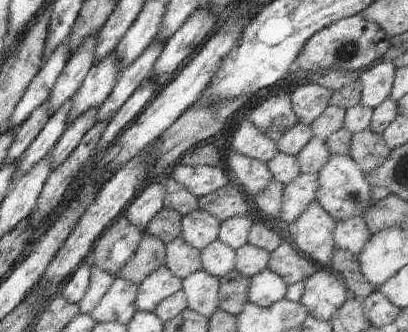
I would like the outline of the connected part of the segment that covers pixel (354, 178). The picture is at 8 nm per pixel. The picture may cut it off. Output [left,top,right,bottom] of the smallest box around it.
[316,154,373,221]

